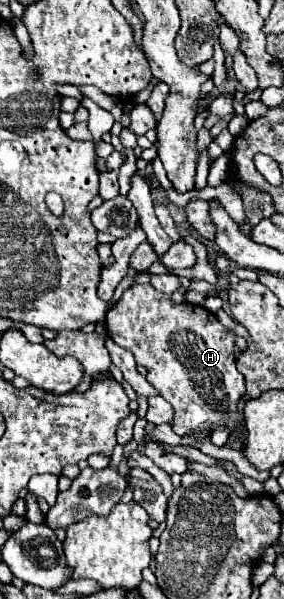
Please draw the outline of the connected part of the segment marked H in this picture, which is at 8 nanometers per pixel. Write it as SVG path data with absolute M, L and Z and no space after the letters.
M135 284L107 312L105 328L115 344L133 352L135 362L147 370L149 384L155 386L159 394L175 408L175 434L185 436L191 432L213 432L217 428L227 428L233 434L241 430L245 448L247 432L237 410L239 400L245 396L245 378L235 368L235 334L227 332L227 328L221 326L215 314L211 314L203 306L193 306L189 302L175 304L171 296L155 290L151 284Z

